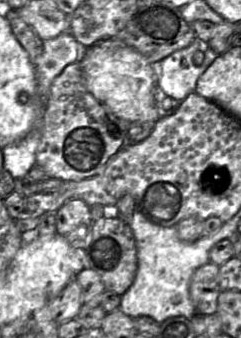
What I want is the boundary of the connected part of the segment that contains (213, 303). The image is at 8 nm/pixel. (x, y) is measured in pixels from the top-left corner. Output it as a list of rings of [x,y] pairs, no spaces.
[[[209,261],[195,270],[190,283],[190,296],[196,313],[208,316],[216,313],[222,292],[219,282],[220,266]]]

